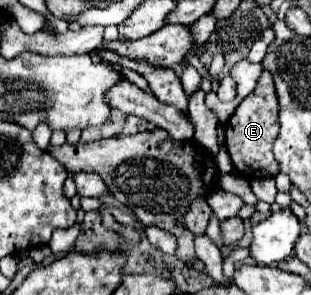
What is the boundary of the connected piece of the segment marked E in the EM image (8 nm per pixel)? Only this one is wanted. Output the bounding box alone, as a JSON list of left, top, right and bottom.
[226,70,280,178]

